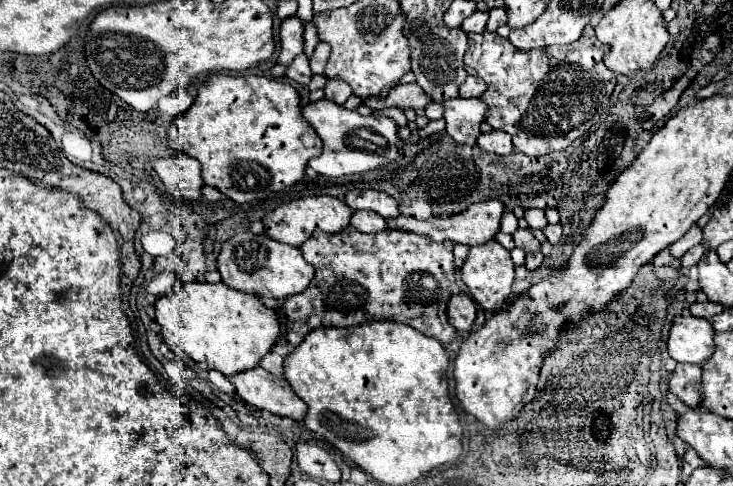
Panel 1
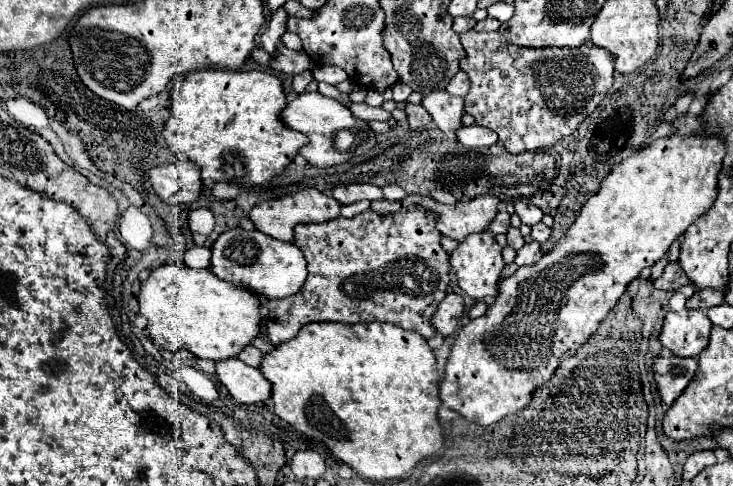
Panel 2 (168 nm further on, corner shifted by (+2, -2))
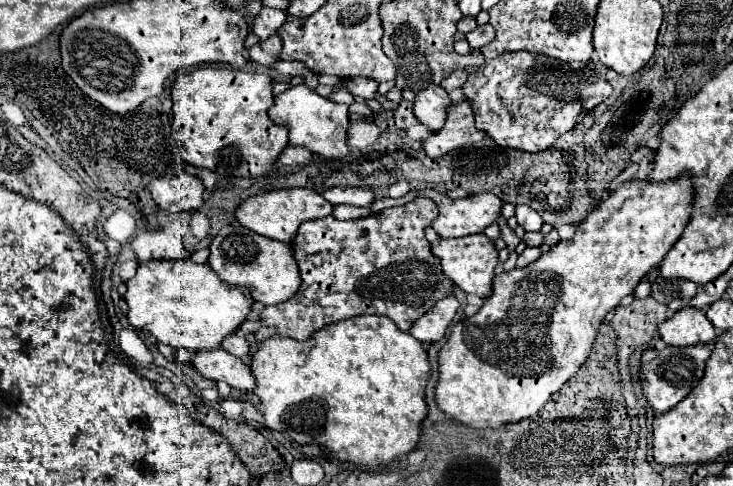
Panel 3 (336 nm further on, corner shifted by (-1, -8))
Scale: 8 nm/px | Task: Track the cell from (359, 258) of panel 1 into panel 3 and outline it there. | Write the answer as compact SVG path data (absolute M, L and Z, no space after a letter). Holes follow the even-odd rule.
M417 197L407 205L385 209L363 219L339 221L329 215L325 219L305 221L291 243L303 283L289 301L263 309L261 327L255 333L255 339L265 341L273 335L283 335L297 341L307 341L321 327L359 315L385 315L399 329L409 331L411 325L435 305L435 301L453 295L453 281L449 281L449 277L441 271L439 259L431 253L431 243L425 239L425 229L431 227L437 213L439 211L431 199Z

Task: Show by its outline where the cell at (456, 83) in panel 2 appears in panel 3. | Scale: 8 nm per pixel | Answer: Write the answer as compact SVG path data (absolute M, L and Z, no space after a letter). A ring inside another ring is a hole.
M457 69L457 71L453 71L443 83L441 83L441 87L445 89L445 91L453 91L453 89L461 89L463 87L463 83L467 81L467 71L463 71L463 69Z

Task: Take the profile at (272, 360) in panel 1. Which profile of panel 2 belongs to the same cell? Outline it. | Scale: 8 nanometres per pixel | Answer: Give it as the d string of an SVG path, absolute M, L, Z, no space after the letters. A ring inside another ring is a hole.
M246 345L246 347L238 353L238 357L240 357L240 361L244 361L244 363L248 363L248 365L258 367L258 365L260 365L260 359L262 359L262 353L260 353L256 347Z

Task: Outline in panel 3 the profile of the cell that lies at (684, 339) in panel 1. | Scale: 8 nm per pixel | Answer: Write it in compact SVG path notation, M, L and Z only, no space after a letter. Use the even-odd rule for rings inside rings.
M683 307L663 325L659 325L659 335L667 345L691 347L711 343L715 339L715 327L699 309Z

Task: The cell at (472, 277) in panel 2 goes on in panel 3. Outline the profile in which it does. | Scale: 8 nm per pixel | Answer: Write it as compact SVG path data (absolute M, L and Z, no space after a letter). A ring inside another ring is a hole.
M477 233L477 235L459 237L459 239L441 239L439 243L435 243L431 247L431 251L439 257L443 273L455 285L459 285L465 293L477 295L481 299L491 295L491 289L493 289L491 283L493 283L493 277L495 277L495 267L499 263L499 253L497 253L493 241L487 235Z

